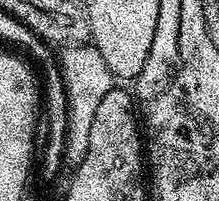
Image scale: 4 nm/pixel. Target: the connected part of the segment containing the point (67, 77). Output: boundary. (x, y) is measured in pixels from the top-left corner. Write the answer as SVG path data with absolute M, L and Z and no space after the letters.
M74 43L66 46L59 55L61 79L65 85L68 103L68 131L65 134L64 158L76 165L83 161L87 153L87 141L91 137L91 120L95 117L95 108L103 97L115 86L115 77L107 69L107 61L99 57L99 49L89 43Z

